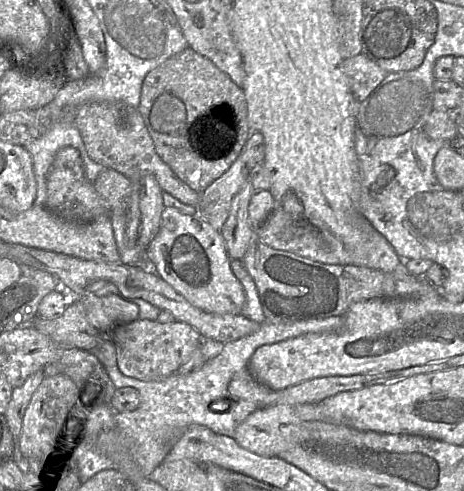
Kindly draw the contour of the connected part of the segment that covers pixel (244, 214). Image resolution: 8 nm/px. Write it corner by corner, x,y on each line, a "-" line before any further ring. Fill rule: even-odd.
247,180
234,196
228,218
221,230
231,260
241,260
254,238
255,230
249,222
248,206
255,191

